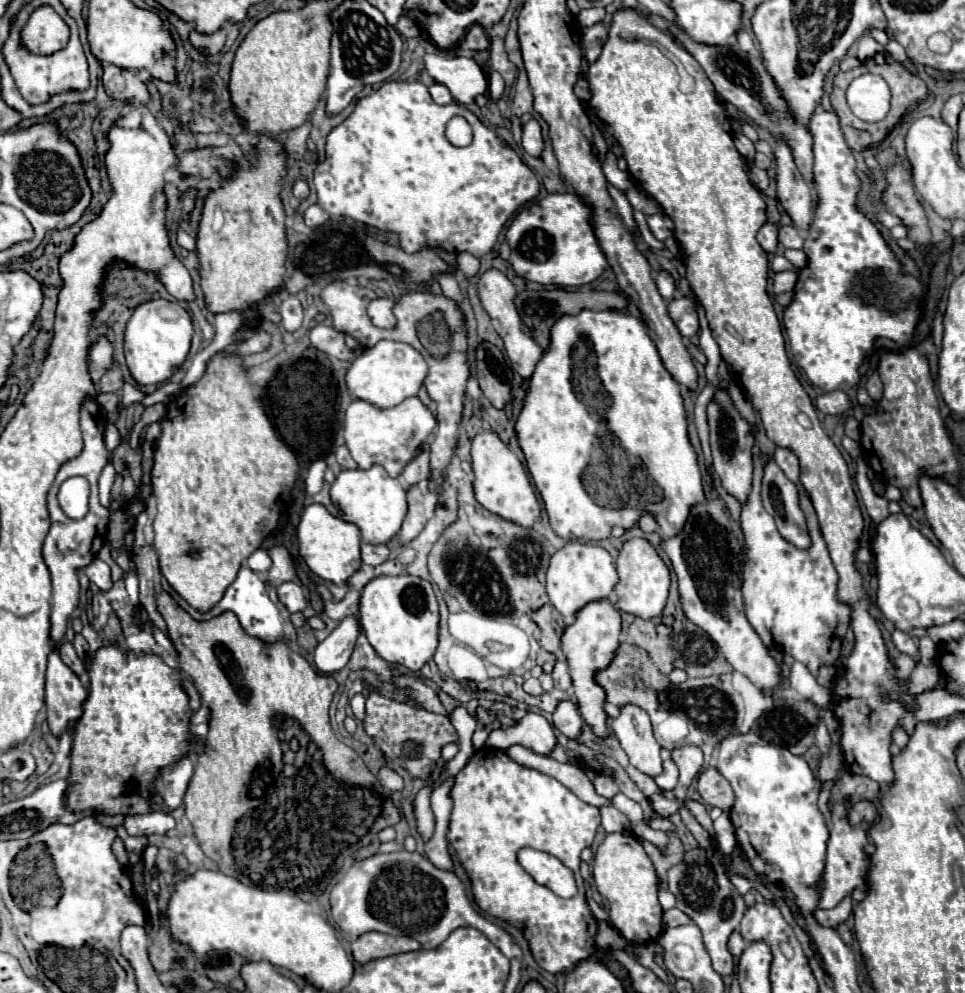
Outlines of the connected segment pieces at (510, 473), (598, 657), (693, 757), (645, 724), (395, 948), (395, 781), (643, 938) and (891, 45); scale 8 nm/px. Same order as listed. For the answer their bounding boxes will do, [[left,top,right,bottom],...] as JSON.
[[471,431,541,527],[561,601,621,739],[665,745,703,799],[611,705,663,777],[351,933,421,963],[379,767,403,791],[593,831,663,945],[885,35,907,63]]

